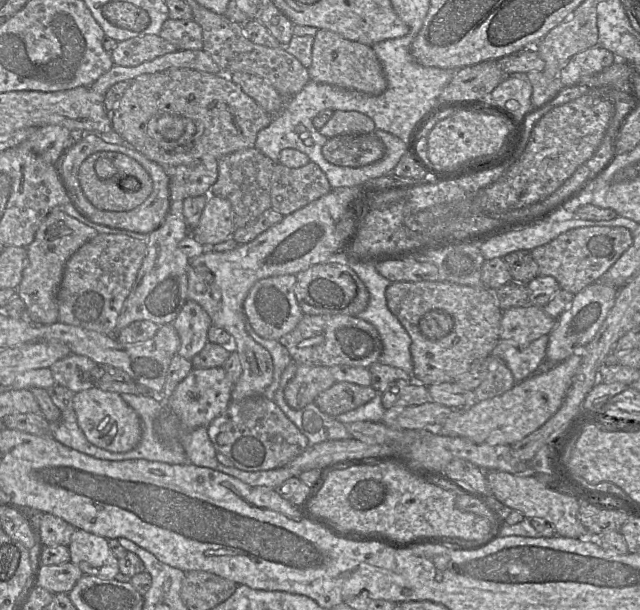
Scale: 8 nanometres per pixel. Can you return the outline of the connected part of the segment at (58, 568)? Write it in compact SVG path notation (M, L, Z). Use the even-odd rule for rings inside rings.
M70 561L59 565L43 565L38 586L55 594L69 593L82 575L81 569Z

